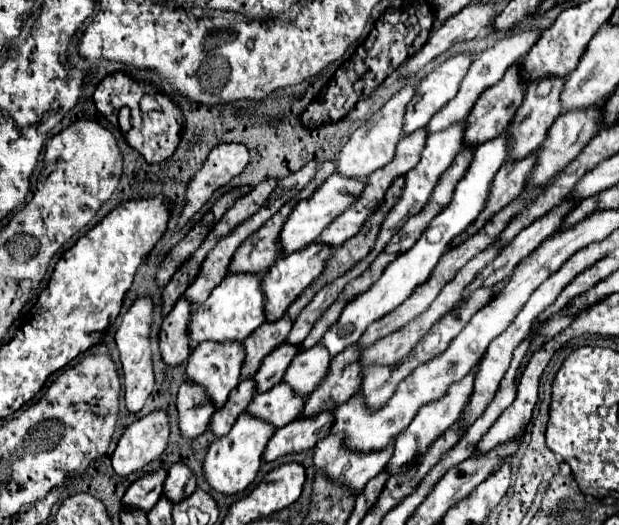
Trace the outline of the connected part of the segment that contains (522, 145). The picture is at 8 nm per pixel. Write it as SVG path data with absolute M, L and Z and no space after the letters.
M552 78L552 90L546 96L540 96L538 94L538 80L528 84L524 104L518 108L514 120L508 126L508 132L510 132L510 160L526 158L530 152L536 152L538 146L544 142L550 126L562 114L562 100L560 100L562 86L564 86L564 78Z

